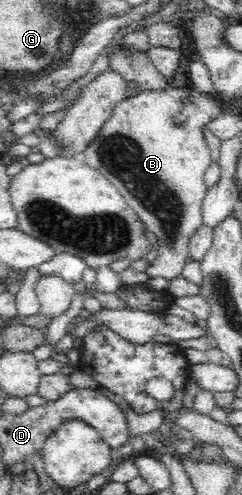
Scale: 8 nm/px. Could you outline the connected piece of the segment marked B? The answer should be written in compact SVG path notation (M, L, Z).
M190 84L185 88L166 86L161 90L140 90L135 96L127 97L116 104L116 108L112 112L112 115L110 115L110 119L106 121L101 131L98 131L96 139L84 149L82 155L86 165L100 171L102 175L117 188L117 191L123 196L125 202L145 223L146 228L156 235L159 243L159 247L156 249L156 251L158 251L158 257L156 257L155 261L151 264L154 269L146 269L146 271L144 271L148 277L164 277L164 279L170 281L171 279L176 279L184 272L184 267L190 258L189 248L187 246L188 241L191 235L203 224L202 202L204 202L204 197L206 197L206 193L208 193L208 188L204 182L204 175L208 166L212 164L212 159L209 147L205 141L204 129L210 121L213 121L218 115L221 115L223 110L224 108L221 105L221 101L217 99L215 94L198 91L198 89L193 88Z

